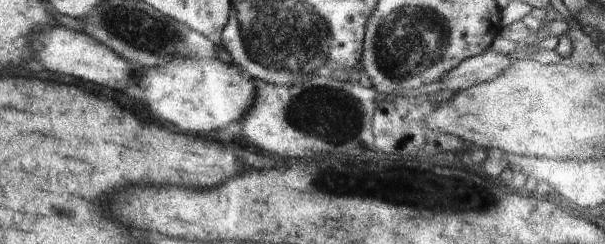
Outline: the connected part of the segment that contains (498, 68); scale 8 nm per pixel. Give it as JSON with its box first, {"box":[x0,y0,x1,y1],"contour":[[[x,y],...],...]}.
{"box":[443,48,513,92],"contour":[[[490,48],[480,55],[466,58],[460,62],[444,76],[443,81],[447,88],[460,92],[471,88],[473,85],[489,82],[507,70],[512,62],[513,59],[507,55],[497,53]]]}

